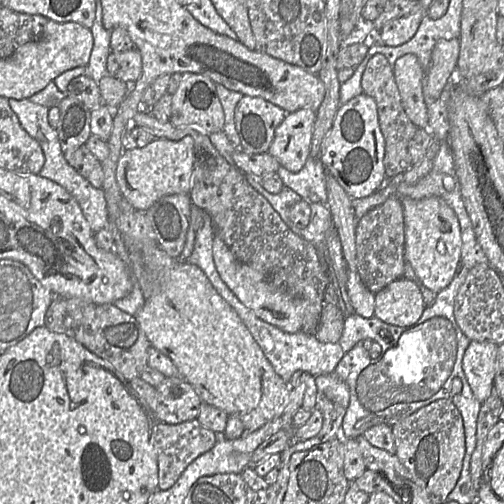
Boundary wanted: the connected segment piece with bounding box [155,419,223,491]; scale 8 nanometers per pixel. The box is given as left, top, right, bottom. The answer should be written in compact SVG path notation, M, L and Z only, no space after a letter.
M197 419L179 424L159 423L156 427L155 449L158 461L158 490L170 489L185 469L198 457L212 449L220 436L203 427Z

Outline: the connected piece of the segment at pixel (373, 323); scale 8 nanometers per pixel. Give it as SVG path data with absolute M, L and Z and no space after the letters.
M349 314L344 318L343 332L339 344L345 349L350 350L359 342L365 339L374 339L382 342L379 338L379 333L388 328L386 322L378 319L375 316L365 318L357 314Z

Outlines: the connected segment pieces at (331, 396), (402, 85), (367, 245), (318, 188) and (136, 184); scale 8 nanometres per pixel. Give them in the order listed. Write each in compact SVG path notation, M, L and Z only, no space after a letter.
M335 373L315 376L317 386L316 408L323 414L323 426L312 439L298 441L281 453L281 463L288 465L288 459L293 454L310 450L311 448L333 440L332 432L335 424L342 425L343 418L350 403L350 391L346 383Z
M414 54L399 57L392 69L405 113L416 127L426 128L428 112L423 96L426 70Z
M389 197L359 220L356 228L356 264L361 281L375 294L391 282L403 278L406 265L405 221L403 205L398 197Z
M319 156L309 157L299 172L290 172L280 165L277 173L283 185L302 199L328 205L327 172Z
M186 136L180 140L155 138L144 147L123 152L116 167L116 181L122 197L141 212L147 211L161 197L188 193L194 167L194 141Z

